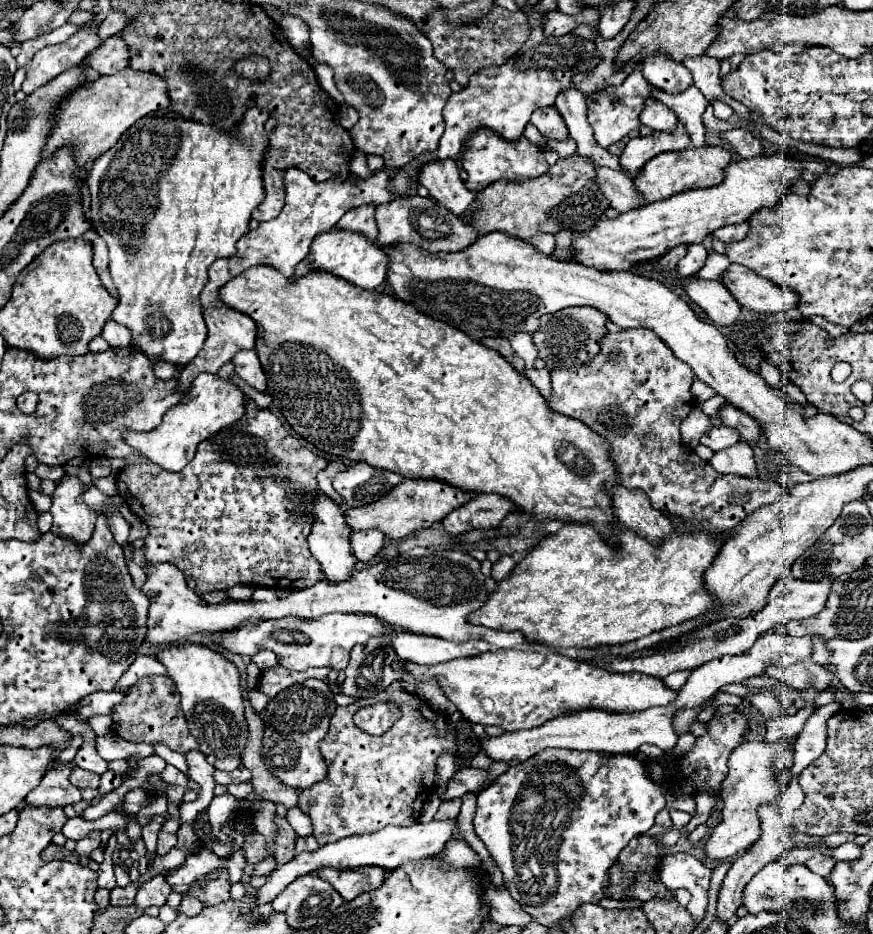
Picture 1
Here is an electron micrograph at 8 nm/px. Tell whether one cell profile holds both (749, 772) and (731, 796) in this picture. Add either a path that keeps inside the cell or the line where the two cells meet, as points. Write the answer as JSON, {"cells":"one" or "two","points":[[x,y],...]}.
{"cells":"one","points":[[744,787]]}

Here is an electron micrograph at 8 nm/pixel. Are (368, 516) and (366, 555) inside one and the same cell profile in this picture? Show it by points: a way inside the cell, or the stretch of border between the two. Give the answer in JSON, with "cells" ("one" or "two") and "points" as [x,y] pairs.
{"cells":"two","points":[[351,533],[362,530],[376,529],[380,530],[380,532],[382,532],[382,534],[384,534],[385,537]]}

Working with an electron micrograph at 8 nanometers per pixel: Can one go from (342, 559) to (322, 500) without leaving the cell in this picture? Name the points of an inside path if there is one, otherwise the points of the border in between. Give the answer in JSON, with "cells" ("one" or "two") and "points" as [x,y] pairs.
{"cells":"one","points":[[332,530]]}

